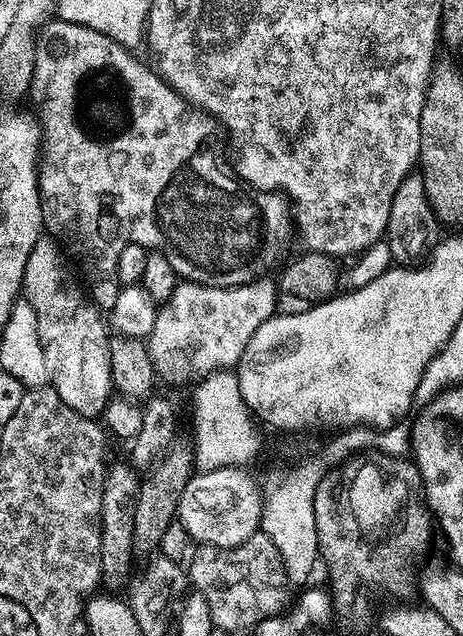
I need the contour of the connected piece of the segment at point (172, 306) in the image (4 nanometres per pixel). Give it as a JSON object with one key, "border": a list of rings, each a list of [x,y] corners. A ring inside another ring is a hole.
{"border":[[[261,278],[250,284],[234,288],[218,288],[209,285],[179,282],[174,295],[157,310],[154,326],[145,340],[148,354],[155,374],[174,385],[196,383],[214,373],[227,372],[239,364],[242,352],[258,327],[272,317],[278,309],[276,306],[278,289],[271,278]]]}

